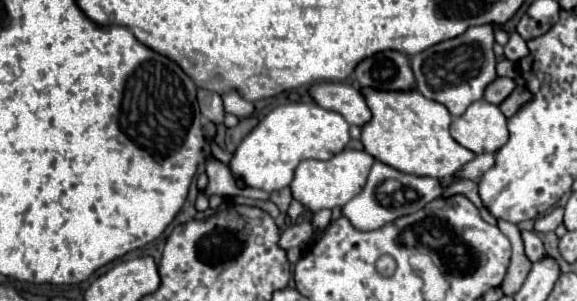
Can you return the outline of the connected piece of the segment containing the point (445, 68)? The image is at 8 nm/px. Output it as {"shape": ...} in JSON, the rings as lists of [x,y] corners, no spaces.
{"shape":[[[481,24],[471,26],[465,34],[455,36],[453,40],[445,40],[419,52],[411,58],[411,68],[415,74],[415,88],[429,100],[441,102],[447,106],[453,118],[461,116],[471,102],[483,98],[485,86],[497,76],[495,74],[495,54],[493,54],[493,26]]]}

